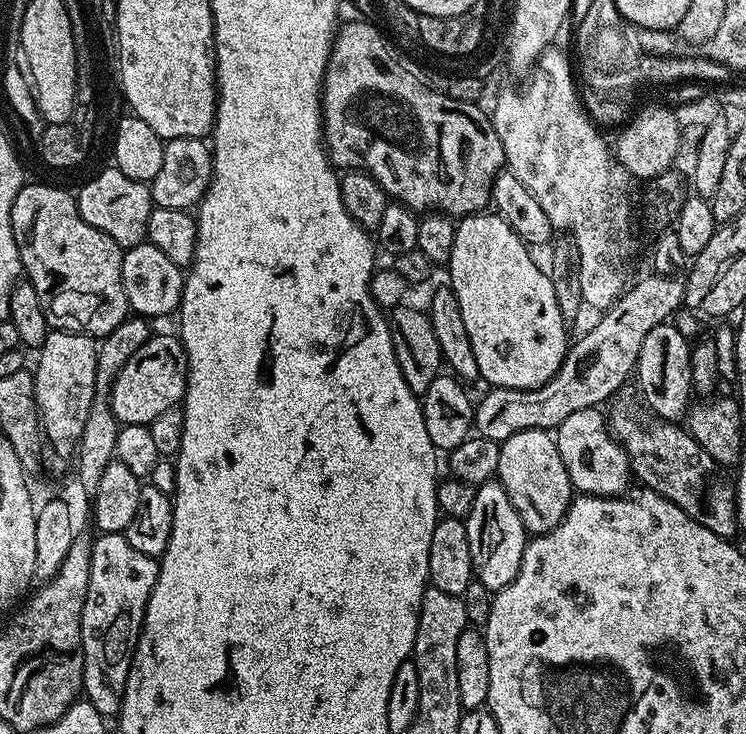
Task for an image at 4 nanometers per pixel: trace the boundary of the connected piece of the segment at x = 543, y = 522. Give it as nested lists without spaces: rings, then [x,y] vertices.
[[[543,428],[522,430],[502,441],[496,476],[514,510],[518,510],[518,518],[522,518],[525,532],[553,532],[564,521],[566,510],[572,505],[574,489],[570,474],[566,474],[566,466],[562,466],[562,454],[558,454],[551,431]]]

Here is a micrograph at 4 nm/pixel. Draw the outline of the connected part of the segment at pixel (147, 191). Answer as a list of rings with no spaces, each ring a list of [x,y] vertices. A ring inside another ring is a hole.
[[[108,166],[105,172],[97,174],[81,186],[76,196],[76,205],[80,208],[82,218],[90,222],[102,234],[110,234],[121,250],[127,250],[145,243],[148,223],[153,210],[152,190],[145,181],[126,178],[115,166]]]

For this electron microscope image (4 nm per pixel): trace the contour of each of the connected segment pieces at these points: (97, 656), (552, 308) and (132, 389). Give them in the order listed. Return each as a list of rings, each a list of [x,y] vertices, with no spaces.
[[[106,532],[97,535],[92,542],[90,558],[90,582],[86,586],[86,602],[82,606],[82,650],[84,651],[83,695],[105,718],[115,718],[120,714],[124,683],[128,677],[128,666],[140,637],[140,627],[144,621],[144,611],[150,594],[156,585],[160,565],[142,550],[134,550],[123,532]]]
[[[487,211],[477,212],[474,216],[463,217],[456,224],[454,250],[450,250],[450,258],[446,265],[446,271],[448,271],[447,283],[454,290],[454,296],[458,298],[458,306],[462,309],[462,323],[466,325],[466,335],[469,336],[472,343],[474,362],[478,362],[478,366],[481,369],[480,380],[487,381],[486,384],[493,388],[517,388],[518,390],[537,388],[546,382],[550,382],[550,378],[554,378],[554,374],[558,374],[558,370],[564,361],[564,356],[570,347],[570,339],[568,340],[567,332],[569,329],[566,327],[563,316],[559,312],[558,301],[554,296],[554,286],[551,285],[551,278],[543,267],[540,269],[536,265],[535,258],[528,253],[531,252],[529,245],[525,244],[523,238],[516,233],[516,229],[511,228],[499,214],[488,215]]]
[[[153,334],[122,366],[122,370],[116,375],[112,382],[112,391],[108,401],[112,407],[112,412],[121,425],[125,424],[152,424],[158,414],[163,414],[165,410],[177,407],[184,399],[184,392],[188,389],[188,355],[184,352],[184,346],[175,335],[159,336]]]

